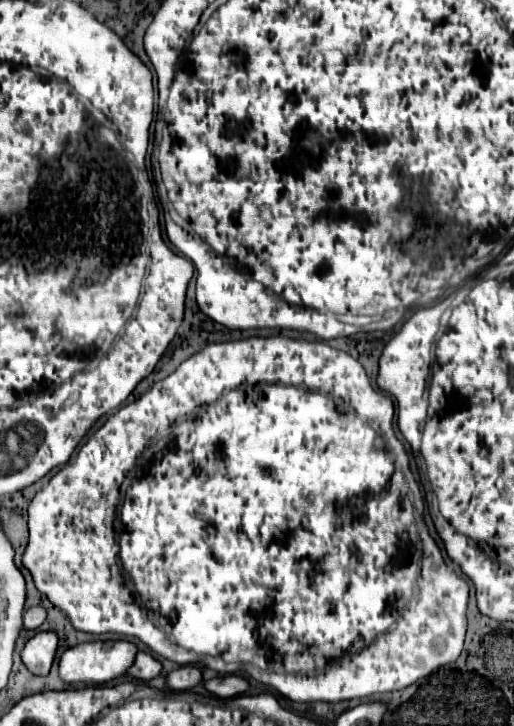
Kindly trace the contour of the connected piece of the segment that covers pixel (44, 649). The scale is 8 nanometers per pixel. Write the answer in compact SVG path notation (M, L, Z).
M52 631L38 633L26 643L22 651L22 661L34 675L48 675L56 651L58 651L58 635Z

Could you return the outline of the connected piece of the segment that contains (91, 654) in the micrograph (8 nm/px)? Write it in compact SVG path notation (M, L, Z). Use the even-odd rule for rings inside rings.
M116 639L116 641L90 641L90 643L80 643L68 651L64 651L60 659L60 679L64 683L86 683L86 685L98 685L112 681L120 675L124 675L130 667L132 661L136 659L138 647L130 641Z

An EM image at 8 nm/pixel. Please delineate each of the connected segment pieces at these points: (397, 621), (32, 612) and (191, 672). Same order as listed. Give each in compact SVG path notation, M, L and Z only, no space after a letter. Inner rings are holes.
M250 337L250 339L242 339L242 341L230 341L230 343L212 343L208 347L204 347L200 353L196 353L194 357L190 357L188 361L184 361L172 375L168 375L166 379L158 381L148 393L144 393L138 401L126 405L126 407L120 407L114 415L110 415L104 425L84 443L84 447L78 451L78 457L74 461L74 465L66 465L64 469L60 469L46 487L42 487L36 497L32 499L30 507L28 507L28 527L30 527L30 543L24 551L24 565L28 567L28 571L32 573L32 579L36 583L36 587L56 605L60 607L66 615L70 615L70 621L76 629L80 631L88 631L88 633L96 633L96 635L102 635L102 633L118 633L118 635L126 635L126 637L136 637L140 641L144 641L150 649L152 649L152 617L156 621L158 627L162 627L166 633L174 635L174 641L188 649L188 651L196 651L196 653L204 653L204 655L220 655L224 657L226 661L232 661L232 663L248 663L248 665L254 665L262 671L274 671L274 673L294 673L294 679L298 681L300 685L300 693L298 693L298 685L290 687L290 697L296 695L296 699L300 699L302 703L312 703L312 701L330 701L330 703L336 703L336 701L346 701L346 699L358 699L358 697L368 697L368 695L374 695L374 693L386 693L386 691L398 691L398 689L404 689L408 685L412 685L414 681L418 681L420 677L426 677L430 675L432 671L436 671L438 667L442 665L448 665L452 661L458 659L458 655L462 653L464 649L464 637L466 637L466 605L468 605L468 585L466 581L462 581L446 563L444 563L444 557L436 545L436 541L430 537L426 525L420 521L420 537L418 537L418 529L416 529L416 521L414 517L404 517L406 509L404 509L404 495L408 493L408 487L406 483L414 483L414 477L408 469L408 453L402 445L402 441L394 435L394 427L392 427L392 419L394 419L394 405L392 401L382 393L382 391L376 391L370 387L370 381L366 377L366 371L364 367L354 359L350 357L348 353L344 351L338 351L338 349L332 349L330 345L326 343L312 343L312 341L294 341L294 339L288 339L288 337ZM394 457L396 457L396 469L400 469L406 477L406 483L404 483L404 477L402 473L394 471ZM114 535L118 539L118 557L120 557L120 567L122 567L122 575L116 577L114 573Z
M36 605L36 607L30 607L26 613L24 613L24 627L26 629L36 629L40 627L44 621L46 621L46 607L42 605Z
M198 665L180 667L180 669L172 671L166 681L168 681L168 685L170 685L172 689L178 689L178 691L192 689L192 687L200 685L200 681L202 681L202 667L198 667Z

